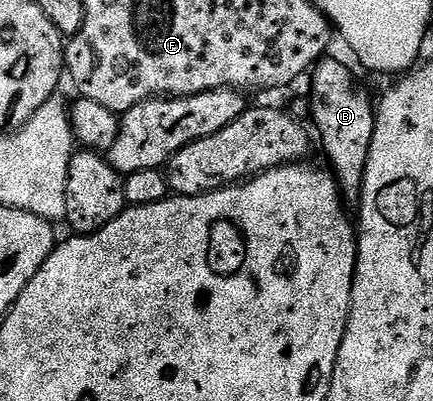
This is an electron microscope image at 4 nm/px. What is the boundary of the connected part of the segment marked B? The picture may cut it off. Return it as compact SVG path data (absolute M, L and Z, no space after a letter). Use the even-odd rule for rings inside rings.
M324 57L310 75L309 118L315 121L315 130L323 141L323 150L331 161L330 169L344 199L355 204L363 193L363 177L373 140L376 107L373 105L373 98L371 102L365 91L355 87L355 78L351 75L350 68L331 57Z

